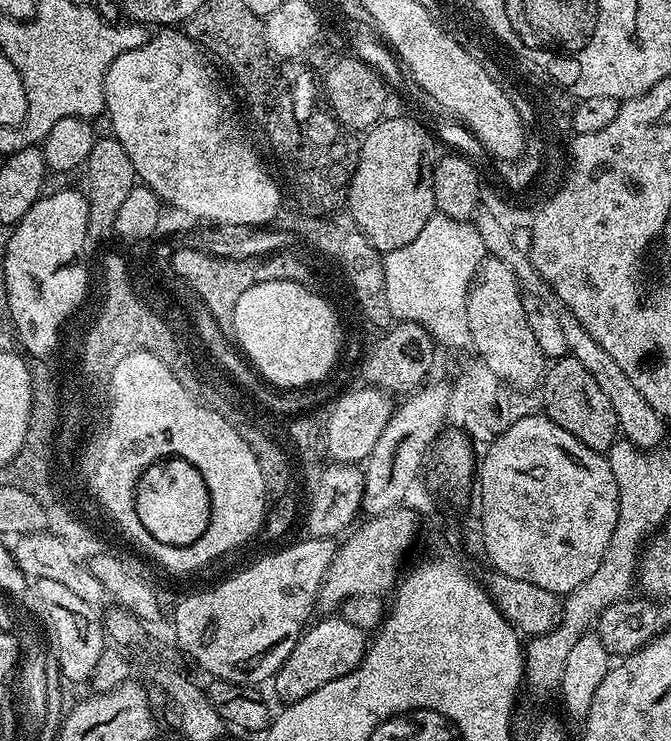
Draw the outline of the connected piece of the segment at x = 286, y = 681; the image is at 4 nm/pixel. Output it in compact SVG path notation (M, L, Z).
M328 614L325 620L316 625L305 627L300 634L300 641L290 650L286 662L272 677L271 687L276 687L276 696L281 705L287 706L306 698L306 694L314 694L318 686L326 686L326 682L334 682L334 678L342 678L350 674L362 662L364 651L370 643L369 633L358 626L350 626L338 614Z

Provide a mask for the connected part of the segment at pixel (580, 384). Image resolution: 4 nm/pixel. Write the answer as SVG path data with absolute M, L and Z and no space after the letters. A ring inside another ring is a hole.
M571 354L561 356L559 360L551 361L547 365L542 377L544 388L543 415L549 416L566 434L574 434L578 442L582 442L590 450L604 454L618 440L618 427L615 408L606 398L594 377L582 363Z

